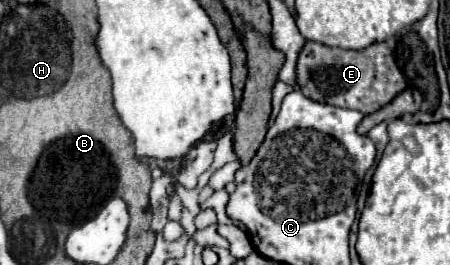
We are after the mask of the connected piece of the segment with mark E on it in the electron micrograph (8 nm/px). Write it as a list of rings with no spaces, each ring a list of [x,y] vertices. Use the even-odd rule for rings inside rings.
[[[308,41],[298,59],[298,85],[302,93],[314,101],[356,109],[368,115],[388,105],[400,91],[404,91],[406,79],[396,65],[392,49],[386,41],[374,43],[362,51],[328,47]]]

